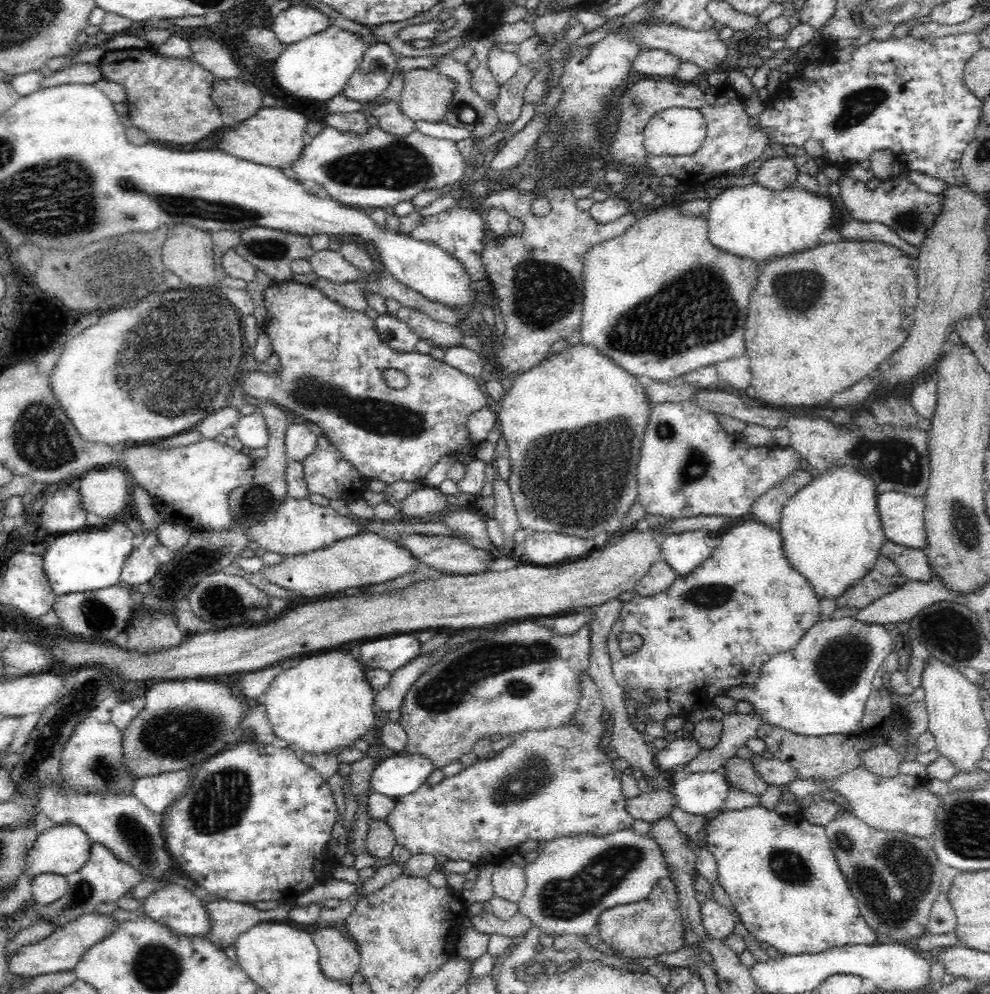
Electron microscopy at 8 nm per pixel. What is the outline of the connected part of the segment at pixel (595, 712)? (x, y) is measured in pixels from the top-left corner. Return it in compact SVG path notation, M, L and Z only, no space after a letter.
M580 673L577 677L578 681L580 681L580 700L578 709L574 712L574 721L571 724L560 725L558 728L534 729L530 730L530 732L520 732L520 736L516 736L516 742L510 748L501 750L494 760L492 758L485 759L484 761L479 760L478 764L471 765L470 768L463 769L454 776L444 777L440 784L430 786L424 783L418 790L396 797L395 807L383 820L390 826L390 831L394 834L396 844L404 846L412 855L430 854L430 856L434 857L440 855L450 860L466 860L466 862L477 866L478 864L486 865L505 861L507 857L517 851L517 846L522 844L522 842L526 842L526 840L538 840L539 842L546 843L562 835L586 834L604 836L618 830L631 828L633 826L633 818L626 812L625 800L627 798L620 791L621 773L613 768L613 762L606 760L606 756L600 750L598 752L594 750L594 746L596 746L596 742L600 740L600 734L602 734L602 726L598 724L598 716L604 710L601 693L598 691L596 684L590 679L588 673Z

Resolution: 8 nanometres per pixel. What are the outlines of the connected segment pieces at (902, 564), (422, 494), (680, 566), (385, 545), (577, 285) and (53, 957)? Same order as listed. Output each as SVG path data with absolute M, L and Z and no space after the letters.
M887 541L883 545L881 555L890 558L908 581L922 583L930 582L934 578L934 573L925 556L925 550L910 549Z
M428 486L418 487L412 490L406 496L398 501L398 506L402 511L402 515L406 515L411 520L427 521L434 518L438 513L446 511L444 495L440 493L440 489Z
M705 530L687 531L680 536L664 538L660 555L670 564L672 571L679 577L690 575L694 568L710 559L717 548L717 540Z
M362 531L329 548L288 556L276 566L266 566L261 574L270 583L292 594L310 598L349 588L381 584L422 570L427 571L419 558L413 556L401 542L383 538L378 533Z
M564 186L550 189L543 196L551 207L551 212L544 216L534 213L534 200L529 192L518 194L518 191L506 189L496 191L496 194L489 193L482 201L486 210L501 209L523 224L520 234L506 238L502 244L494 240L482 252L482 262L488 270L487 278L497 295L497 304L506 325L501 339L504 348L497 354L497 360L518 375L539 365L551 346L563 338L570 338L579 330L585 254L602 241L622 236L635 224L639 213L633 209L608 224L598 224L590 217L590 212L577 208L577 200L570 189Z
M82 915L80 918L76 918L74 922L62 926L62 928L54 929L48 938L44 938L44 940L40 940L36 944L24 946L24 948L20 948L18 952L12 953L10 960L7 960L8 975L14 974L16 976L26 975L36 977L39 974L52 974L52 972L69 970L74 971L75 965L78 964L83 953L92 945L102 941L118 924L118 920L112 917L112 915Z

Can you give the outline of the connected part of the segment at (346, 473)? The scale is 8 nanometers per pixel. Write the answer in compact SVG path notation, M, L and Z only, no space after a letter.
M318 438L316 450L302 462L304 480L310 494L347 503L362 499L366 480L358 469L326 438Z

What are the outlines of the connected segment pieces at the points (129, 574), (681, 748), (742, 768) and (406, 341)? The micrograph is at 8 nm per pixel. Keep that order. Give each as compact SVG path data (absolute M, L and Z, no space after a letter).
M146 532L146 540L138 550L132 550L124 562L119 584L147 584L156 574L159 561L150 553L156 544L155 532Z
M679 736L668 743L667 747L658 749L653 759L659 772L672 772L675 766L685 765L698 753L700 753L700 744L696 740L688 741Z
M734 756L725 763L724 767L732 785L738 789L748 791L758 797L770 788L770 783L762 779L762 775L754 769L754 764L750 760Z
M393 314L378 315L375 319L378 337L384 343L399 352L417 351L416 344L420 342L421 338L416 333L416 329Z

